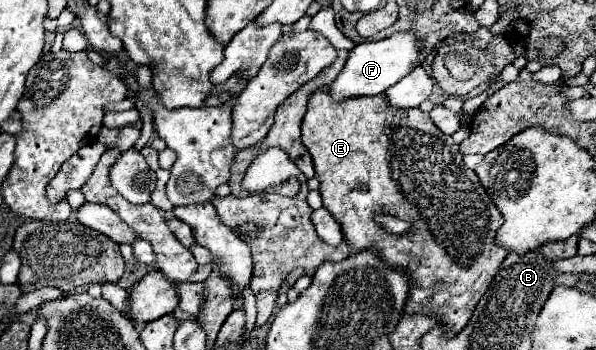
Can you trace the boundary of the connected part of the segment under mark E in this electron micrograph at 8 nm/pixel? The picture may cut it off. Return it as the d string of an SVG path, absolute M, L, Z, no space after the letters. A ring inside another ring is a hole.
M327 87L315 91L311 97L309 97L309 103L307 103L307 113L303 117L303 123L301 123L301 133L303 133L303 145L305 149L311 153L313 157L313 165L315 165L315 173L317 173L317 179L321 181L321 197L323 197L323 207L327 211L333 213L333 217L341 223L341 229L345 231L345 239L347 243L351 245L351 249L359 251L359 249L367 249L367 247L375 247L379 251L379 255L383 257L385 263L389 265L395 265L395 267L403 267L407 269L407 273L411 275L411 295L407 297L407 307L405 311L407 313L429 313L429 315L437 315L453 333L459 333L467 321L471 319L473 315L473 309L475 305L479 303L479 299L483 297L483 293L487 291L487 287L491 285L491 279L495 277L499 265L503 263L503 259L507 257L507 249L503 251L503 247L499 247L495 243L495 233L497 229L503 225L503 215L499 213L499 209L495 207L495 203L491 201L491 197L487 195L487 191L483 189L483 185L479 183L479 177L475 171L471 169L465 169L465 163L463 163L463 155L459 151L459 145L453 141L451 135L445 135L441 133L435 123L431 123L431 117L427 113L423 113L419 107L417 109L395 109L389 105L389 99L387 95L373 95L373 97L349 97L349 99L343 99L343 101L335 101L329 93ZM359 183L365 183L367 185L367 191L359 191L357 185ZM375 211L383 211L383 213L389 213L389 215L395 215L403 221L409 221L413 225L413 231L407 233L407 235L391 235L391 233L385 233L375 221L373 221L373 215Z

